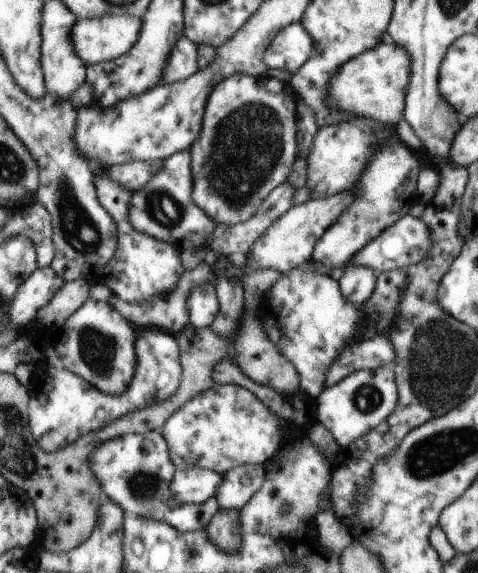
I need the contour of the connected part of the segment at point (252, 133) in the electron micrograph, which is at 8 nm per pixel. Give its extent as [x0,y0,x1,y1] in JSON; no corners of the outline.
[189,73,297,228]

